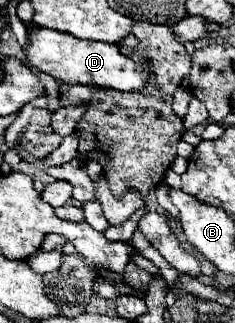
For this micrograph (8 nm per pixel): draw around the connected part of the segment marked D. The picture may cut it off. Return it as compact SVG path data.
M38 28L34 34L28 34L30 46L26 50L28 64L50 74L56 80L68 84L94 84L100 88L114 90L140 90L150 78L150 62L134 62L130 56L122 54L118 44L110 42L90 42L76 38L68 32L58 32L50 28Z

